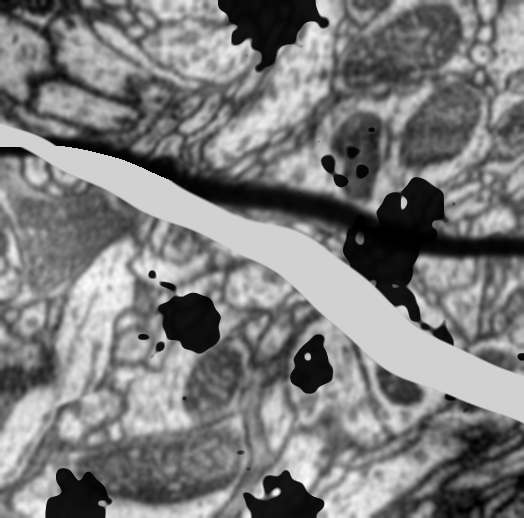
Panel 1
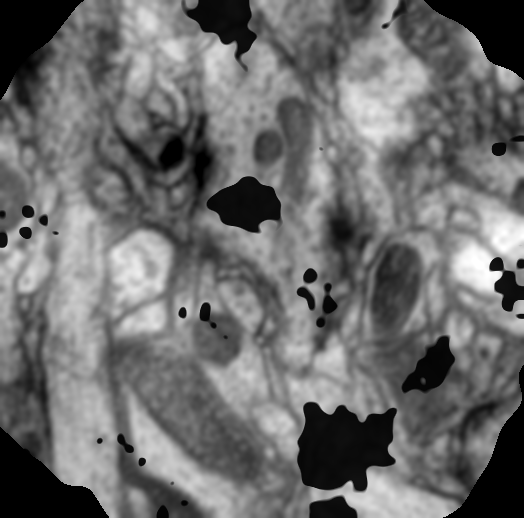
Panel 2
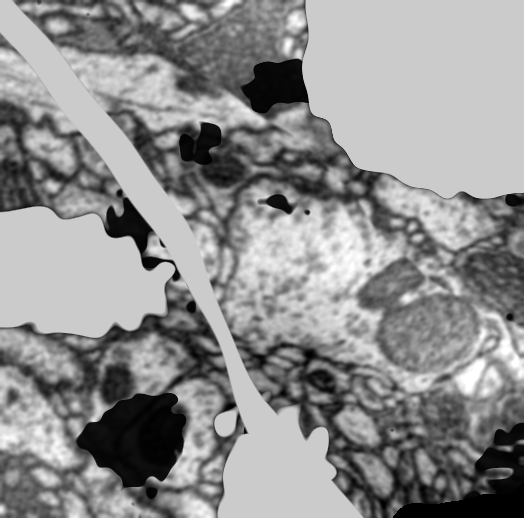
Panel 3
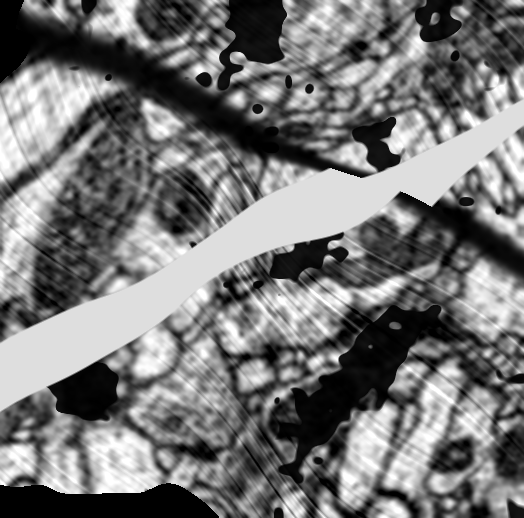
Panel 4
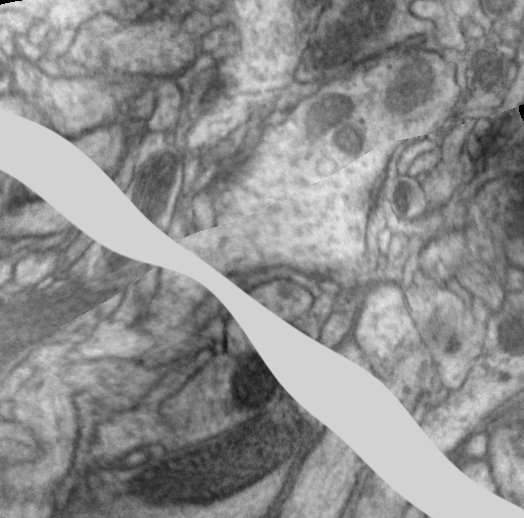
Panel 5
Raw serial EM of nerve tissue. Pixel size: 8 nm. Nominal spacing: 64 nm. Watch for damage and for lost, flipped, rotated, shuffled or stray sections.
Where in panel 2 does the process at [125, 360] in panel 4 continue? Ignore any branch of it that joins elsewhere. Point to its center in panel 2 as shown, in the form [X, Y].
[269, 452]

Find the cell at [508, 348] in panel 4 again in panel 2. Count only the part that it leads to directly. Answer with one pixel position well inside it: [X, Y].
[429, 114]

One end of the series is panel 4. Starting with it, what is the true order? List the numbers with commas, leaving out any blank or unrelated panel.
4, 2, 5, 1, 3

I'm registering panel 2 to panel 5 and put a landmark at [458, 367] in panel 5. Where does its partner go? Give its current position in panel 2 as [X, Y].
[31, 269]

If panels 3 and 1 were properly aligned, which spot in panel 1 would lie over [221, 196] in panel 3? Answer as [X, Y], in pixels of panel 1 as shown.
[204, 248]

